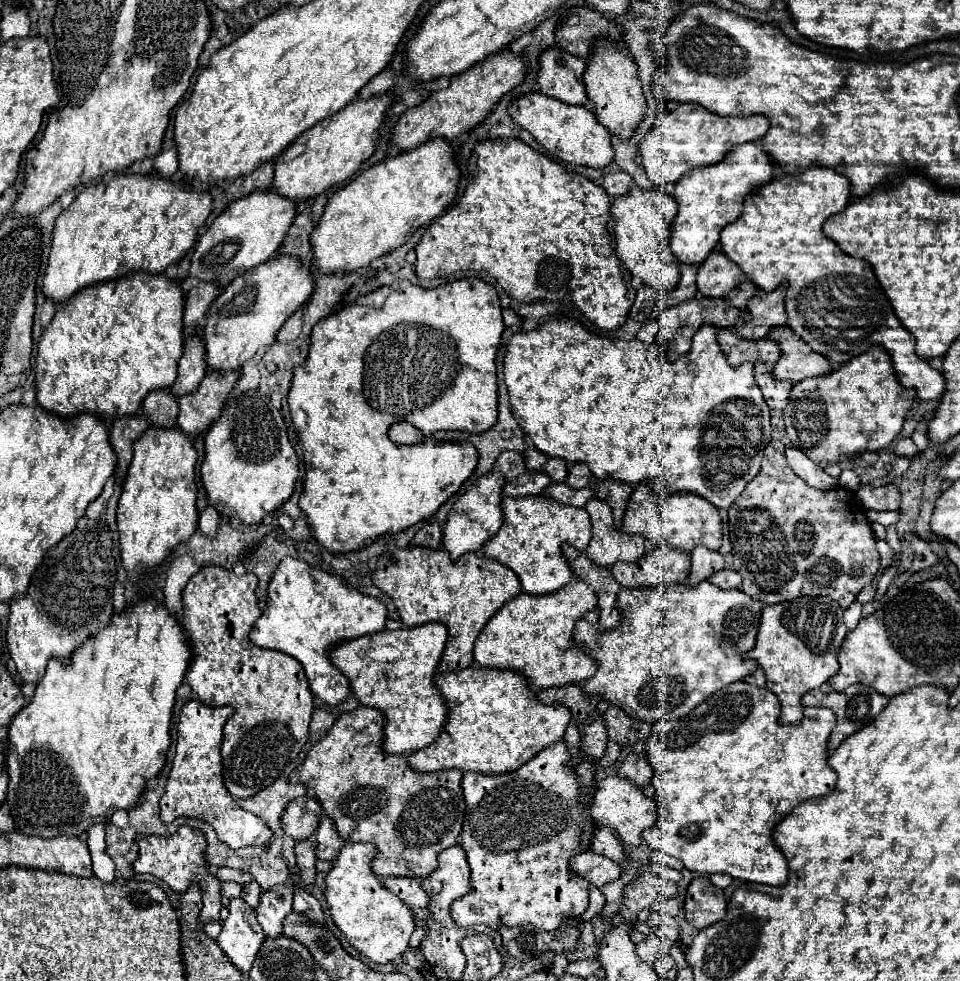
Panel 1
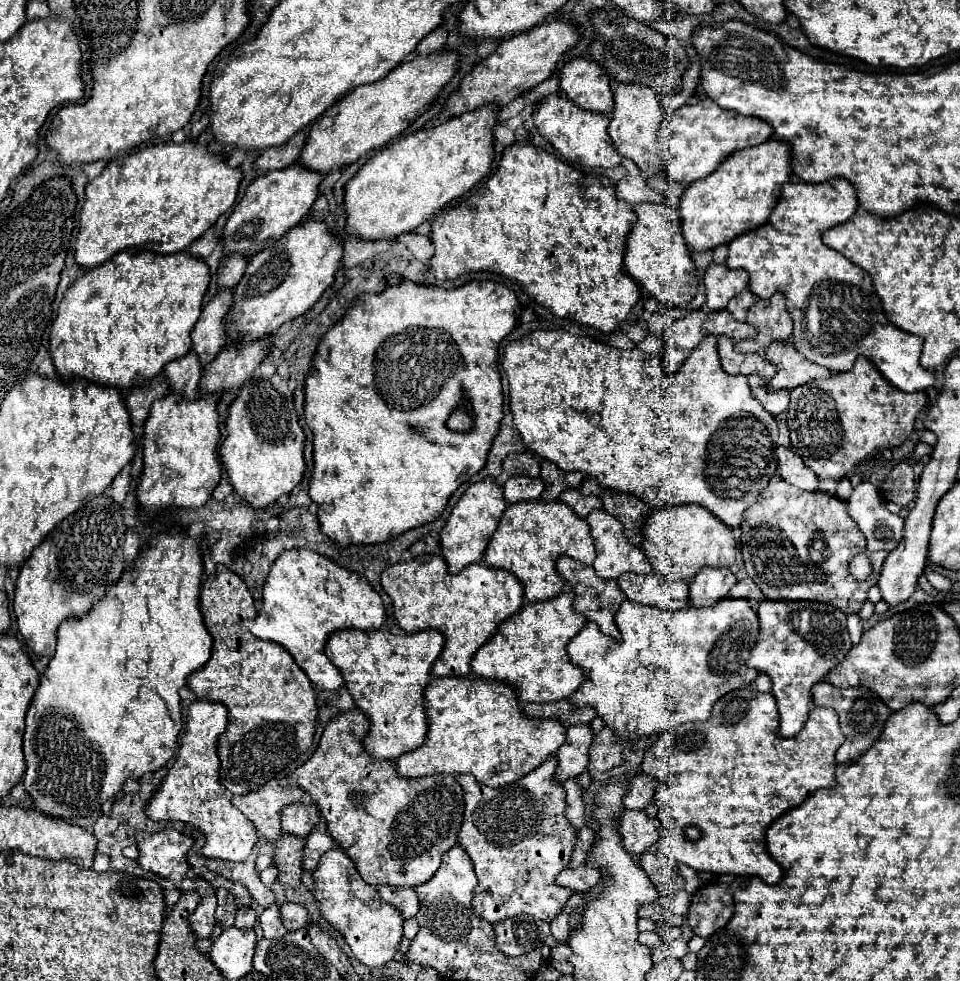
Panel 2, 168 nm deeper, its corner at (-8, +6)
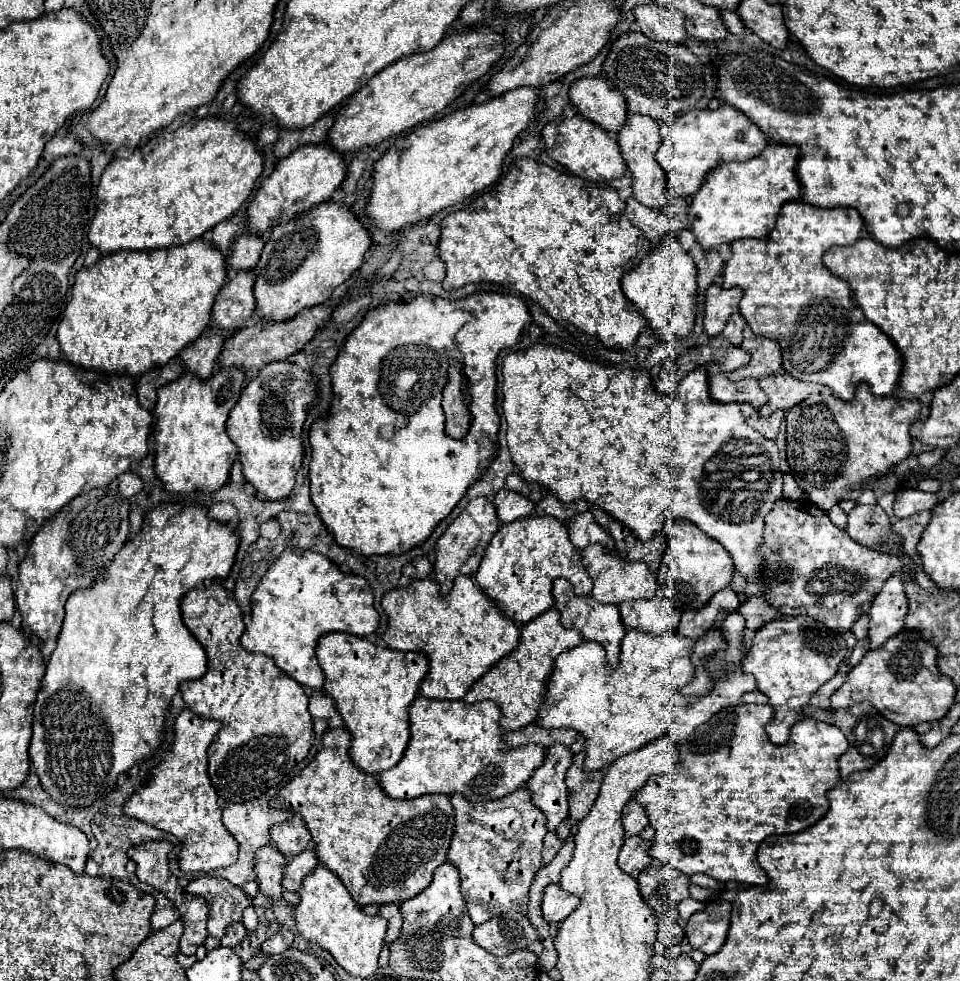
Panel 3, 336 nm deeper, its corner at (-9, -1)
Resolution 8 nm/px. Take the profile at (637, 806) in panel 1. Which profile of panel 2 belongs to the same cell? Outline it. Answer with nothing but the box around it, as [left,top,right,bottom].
[621,811,659,855]

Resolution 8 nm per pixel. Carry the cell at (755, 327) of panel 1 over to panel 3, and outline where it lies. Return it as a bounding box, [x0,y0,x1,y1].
[728,326,782,380]

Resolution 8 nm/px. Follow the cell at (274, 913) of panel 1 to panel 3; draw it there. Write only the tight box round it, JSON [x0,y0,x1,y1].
[260,930,294,954]

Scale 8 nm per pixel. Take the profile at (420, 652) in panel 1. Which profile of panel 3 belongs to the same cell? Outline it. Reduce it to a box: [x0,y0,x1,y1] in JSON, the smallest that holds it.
[316,634,428,776]

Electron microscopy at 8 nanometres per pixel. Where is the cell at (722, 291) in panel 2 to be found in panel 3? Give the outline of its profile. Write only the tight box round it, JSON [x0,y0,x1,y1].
[704,284,742,336]

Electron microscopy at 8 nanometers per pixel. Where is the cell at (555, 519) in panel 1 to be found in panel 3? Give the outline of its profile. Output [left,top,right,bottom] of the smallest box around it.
[474,516,590,624]

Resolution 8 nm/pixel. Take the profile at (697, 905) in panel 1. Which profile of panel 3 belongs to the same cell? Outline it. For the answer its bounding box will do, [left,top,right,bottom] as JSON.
[686,898,732,954]

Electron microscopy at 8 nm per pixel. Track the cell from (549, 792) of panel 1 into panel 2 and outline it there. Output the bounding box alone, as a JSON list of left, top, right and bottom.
[457,755,575,925]

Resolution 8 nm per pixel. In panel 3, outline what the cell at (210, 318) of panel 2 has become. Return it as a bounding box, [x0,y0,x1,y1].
[210,272,256,334]

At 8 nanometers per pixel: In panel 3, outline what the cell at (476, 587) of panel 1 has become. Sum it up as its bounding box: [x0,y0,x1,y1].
[382,576,520,700]

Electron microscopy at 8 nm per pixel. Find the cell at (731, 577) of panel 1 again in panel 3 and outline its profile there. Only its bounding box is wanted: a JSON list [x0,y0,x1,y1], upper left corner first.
[738,596,780,630]

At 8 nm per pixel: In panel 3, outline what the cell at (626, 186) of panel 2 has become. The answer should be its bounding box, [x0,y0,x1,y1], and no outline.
[624,198,684,244]

